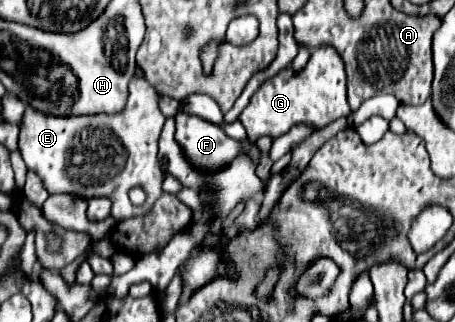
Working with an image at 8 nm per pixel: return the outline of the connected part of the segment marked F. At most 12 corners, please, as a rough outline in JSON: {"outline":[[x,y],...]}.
{"outline":[[176,115],[176,139],[198,171],[222,171],[256,143],[230,139],[210,121]]}

